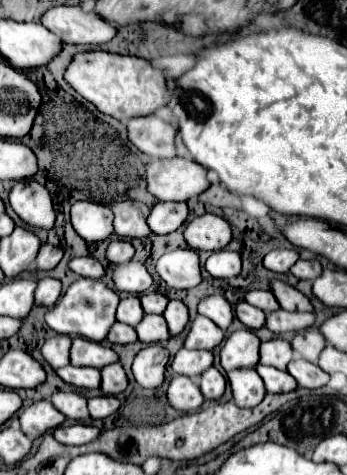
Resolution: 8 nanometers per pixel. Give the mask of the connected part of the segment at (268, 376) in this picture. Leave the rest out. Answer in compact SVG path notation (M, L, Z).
M258 365L256 371L262 377L268 393L288 393L298 387L296 379L288 371L276 371L274 367L264 367L264 365Z

